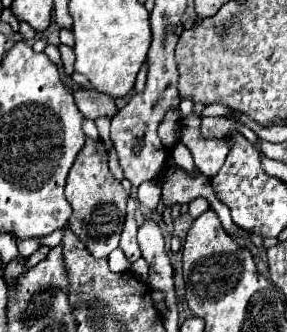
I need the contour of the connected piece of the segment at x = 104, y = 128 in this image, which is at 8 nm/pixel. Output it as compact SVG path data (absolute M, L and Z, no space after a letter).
M99 117L95 119L94 122L97 126L100 140L104 142L104 147L106 148L106 152L109 153L113 144L110 138L111 120L106 117Z

